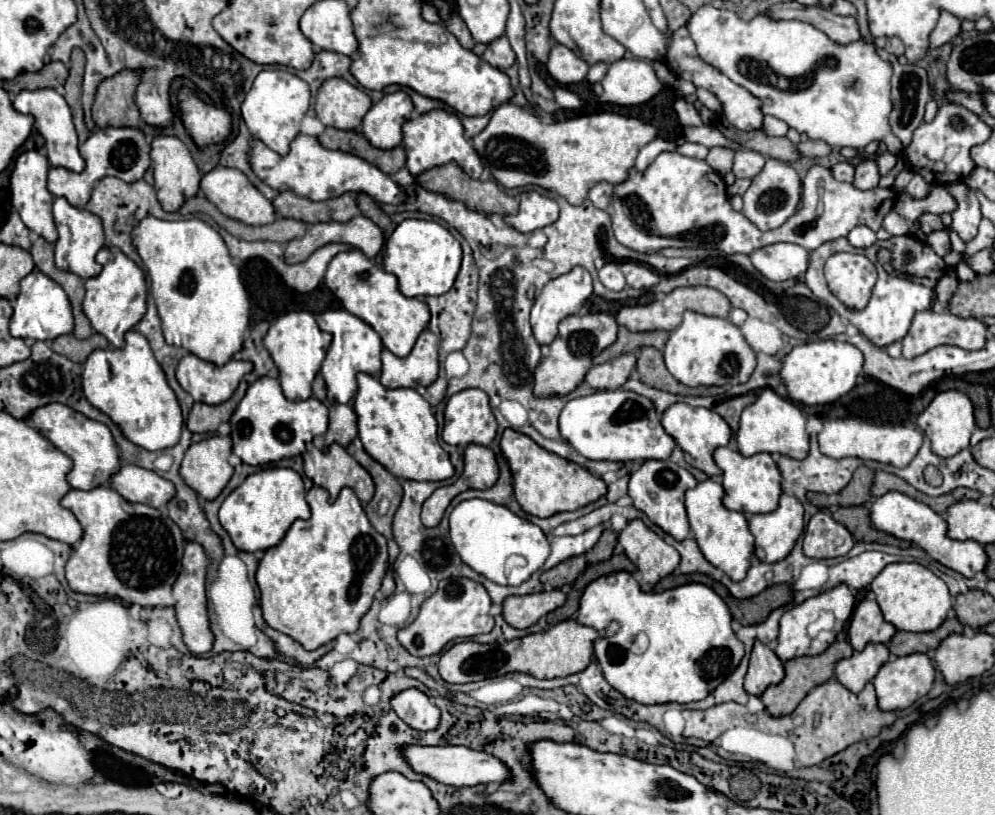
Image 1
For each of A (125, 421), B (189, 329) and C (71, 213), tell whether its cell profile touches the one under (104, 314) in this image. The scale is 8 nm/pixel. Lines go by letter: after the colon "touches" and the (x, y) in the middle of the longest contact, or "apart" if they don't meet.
A: touches (124, 340)
B: touches (146, 278)
C: touches (94, 275)

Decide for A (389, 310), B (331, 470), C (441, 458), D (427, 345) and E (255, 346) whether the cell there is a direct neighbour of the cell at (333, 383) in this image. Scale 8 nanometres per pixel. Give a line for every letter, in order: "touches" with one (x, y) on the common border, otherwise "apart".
A: touches (366, 323)
B: apart
C: touches (357, 383)
D: touches (381, 361)
E: apart

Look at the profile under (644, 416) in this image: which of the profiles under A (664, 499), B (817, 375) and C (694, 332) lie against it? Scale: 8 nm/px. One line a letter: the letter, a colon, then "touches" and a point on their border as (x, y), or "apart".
A: touches (654, 459)
B: apart
C: apart

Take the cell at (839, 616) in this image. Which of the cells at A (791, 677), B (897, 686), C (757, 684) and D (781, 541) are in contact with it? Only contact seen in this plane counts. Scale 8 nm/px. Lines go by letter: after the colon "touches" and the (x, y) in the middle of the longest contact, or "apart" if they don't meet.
A: touches (812, 655)
B: apart
C: touches (777, 655)
D: apart

